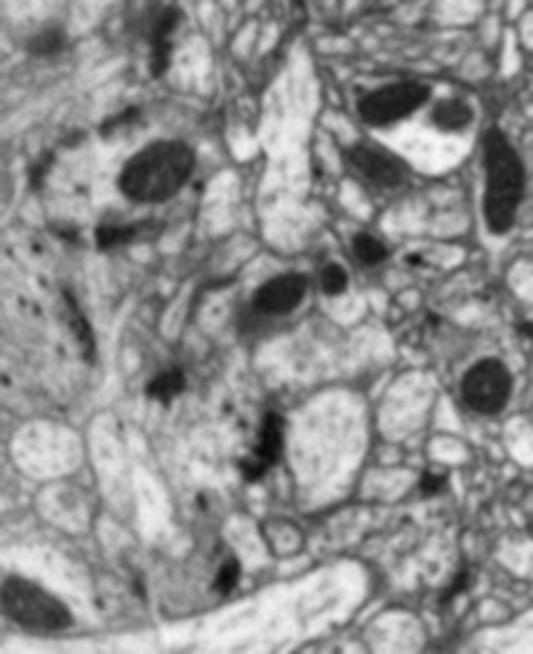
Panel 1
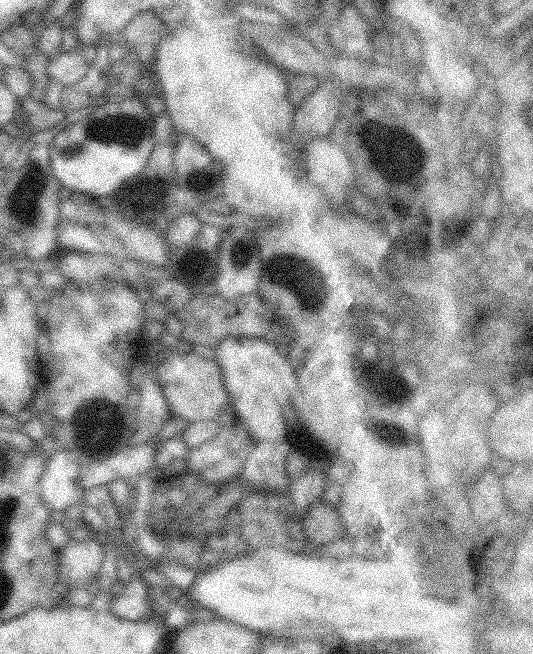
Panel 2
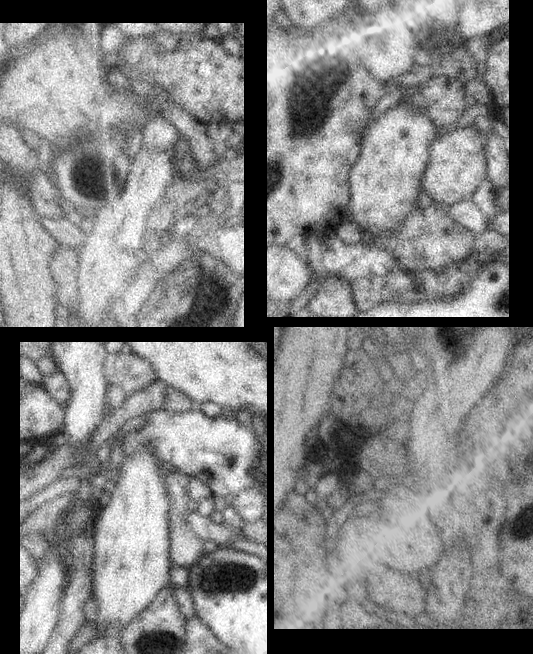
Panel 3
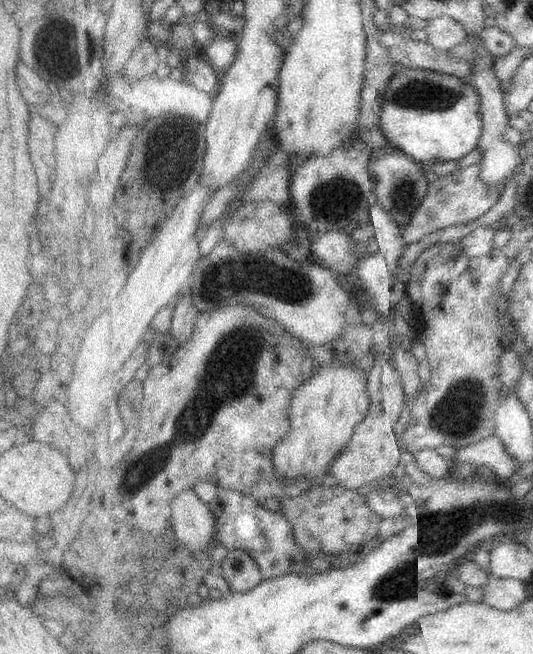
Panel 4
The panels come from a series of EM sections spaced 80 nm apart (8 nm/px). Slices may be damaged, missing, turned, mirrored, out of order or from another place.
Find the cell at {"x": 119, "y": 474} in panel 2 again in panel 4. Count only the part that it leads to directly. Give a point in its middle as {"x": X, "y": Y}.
{"x": 490, "y": 453}

